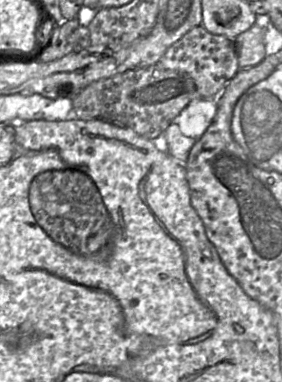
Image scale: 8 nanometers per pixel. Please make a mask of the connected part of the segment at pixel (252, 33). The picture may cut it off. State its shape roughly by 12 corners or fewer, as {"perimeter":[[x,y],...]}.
{"perimeter":[[254,23],[234,39],[240,69],[266,57],[265,29]]}

